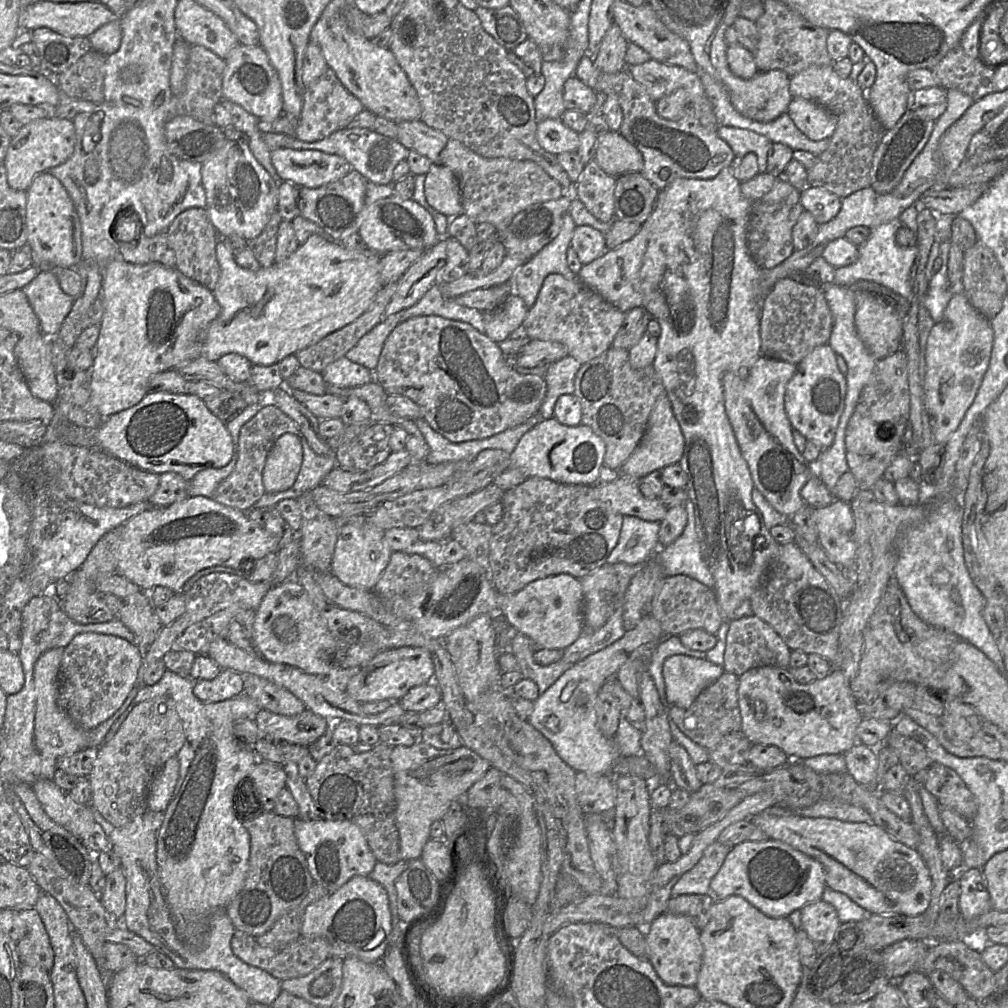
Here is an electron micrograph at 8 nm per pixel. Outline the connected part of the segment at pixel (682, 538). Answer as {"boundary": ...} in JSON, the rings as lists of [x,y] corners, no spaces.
{"boundary":[[[690,499],[685,501],[684,507],[687,522],[682,534],[672,544],[660,547],[652,558],[661,565],[665,576],[686,575],[713,589],[714,578],[701,556]]]}

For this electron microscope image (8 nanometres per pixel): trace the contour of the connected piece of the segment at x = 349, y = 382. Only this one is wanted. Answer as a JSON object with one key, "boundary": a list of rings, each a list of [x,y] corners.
{"boundary":[[[346,356],[329,364],[321,374],[327,384],[343,388],[363,386],[375,380],[374,373]]]}

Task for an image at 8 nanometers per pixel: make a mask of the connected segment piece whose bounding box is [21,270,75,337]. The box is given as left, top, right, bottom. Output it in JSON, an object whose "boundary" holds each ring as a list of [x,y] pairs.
{"boundary":[[[42,270],[21,289],[39,319],[41,332],[55,337],[70,313],[75,298],[66,294],[60,287],[57,277]]]}

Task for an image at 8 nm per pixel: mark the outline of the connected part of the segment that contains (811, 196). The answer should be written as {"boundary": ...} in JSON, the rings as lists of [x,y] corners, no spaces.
{"boundary":[[[809,185],[800,190],[800,203],[818,224],[834,218],[841,208],[840,197],[825,188]]]}

